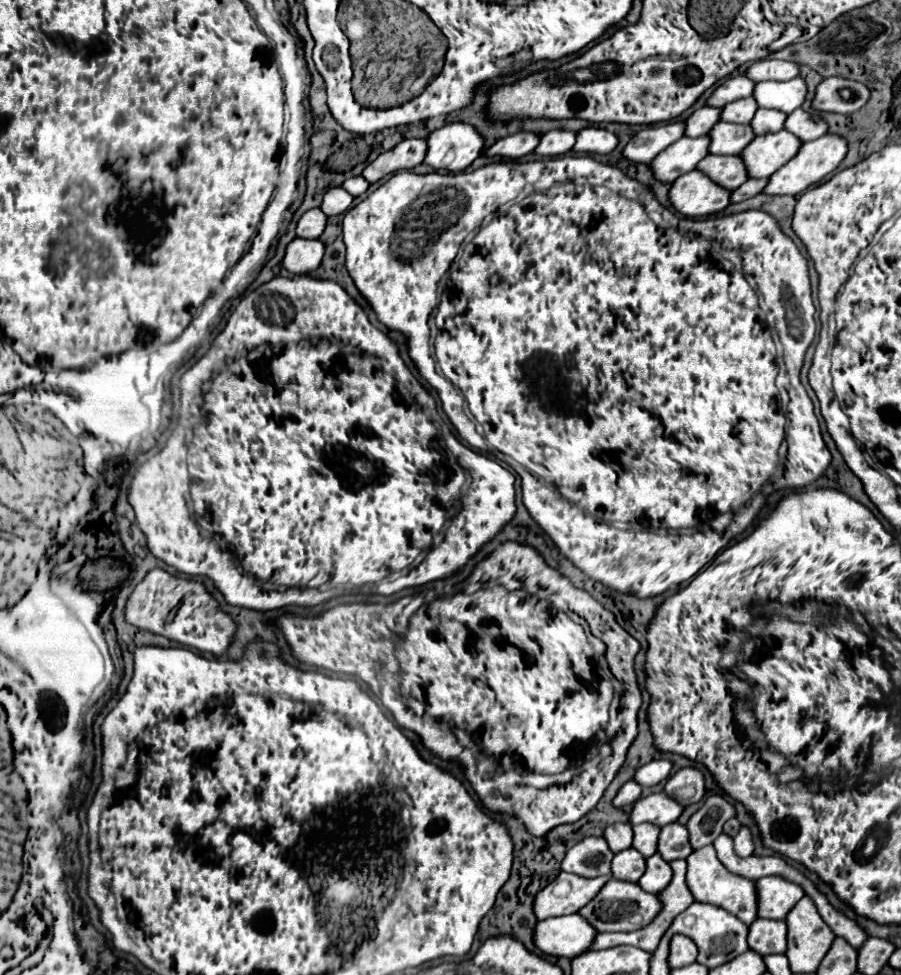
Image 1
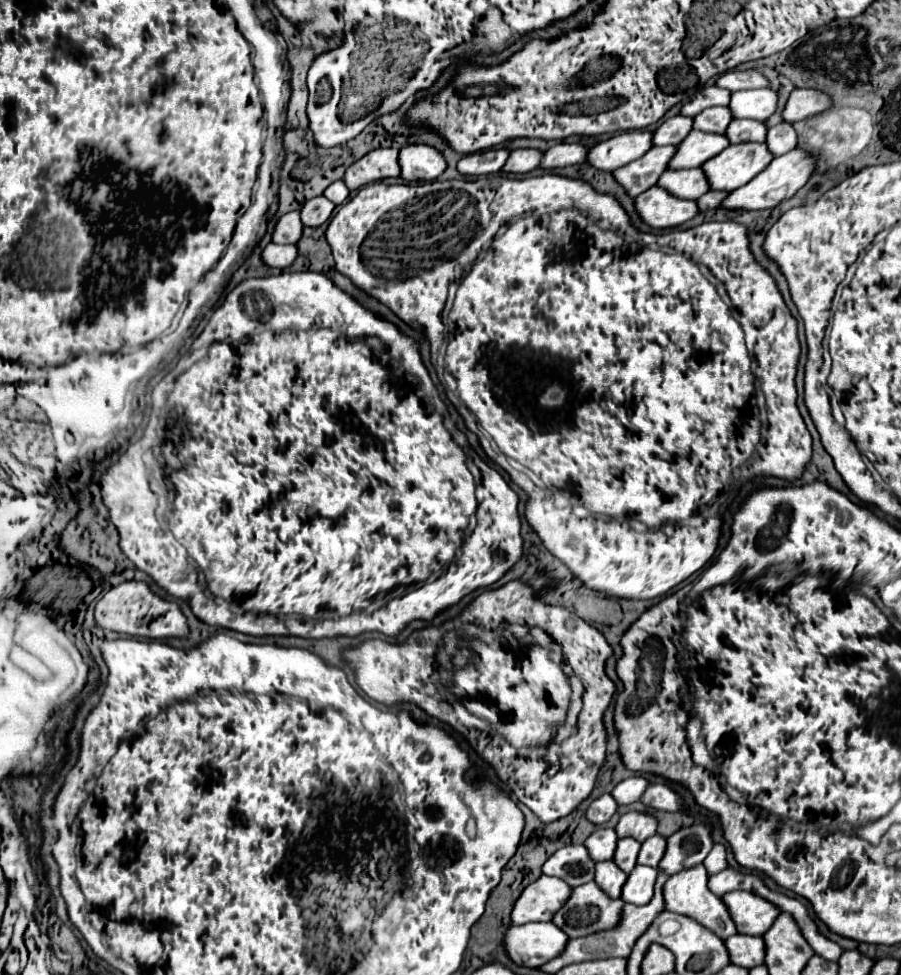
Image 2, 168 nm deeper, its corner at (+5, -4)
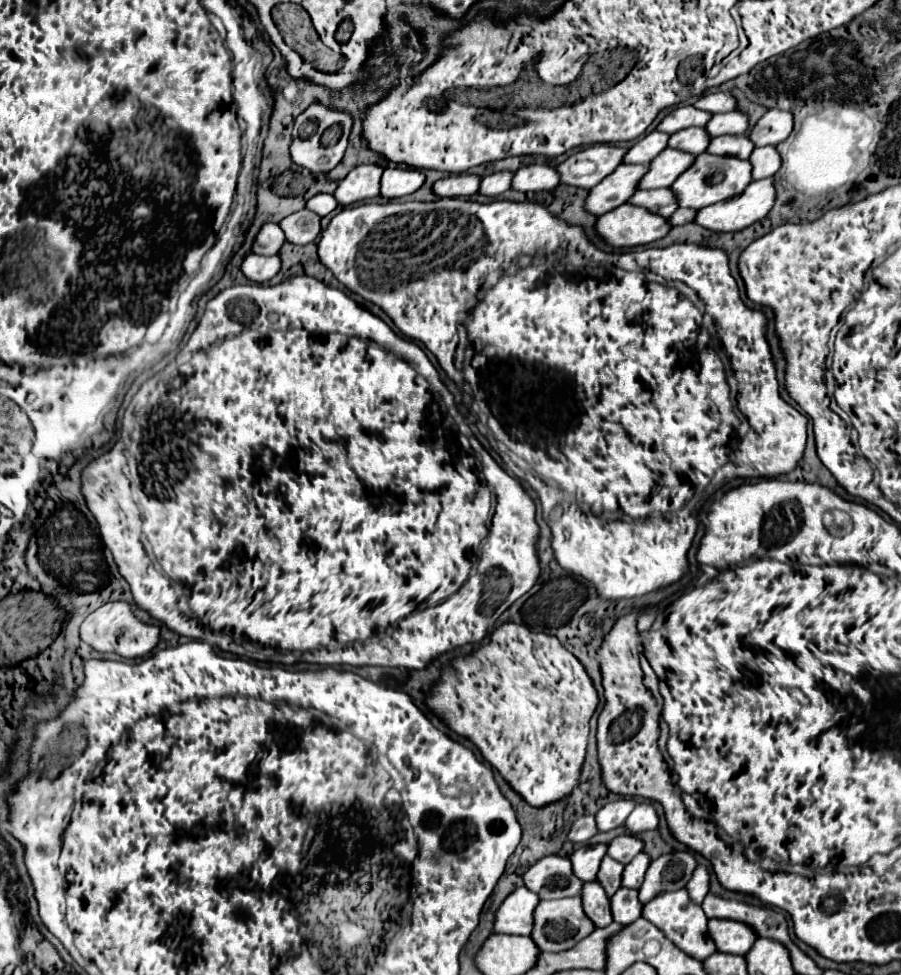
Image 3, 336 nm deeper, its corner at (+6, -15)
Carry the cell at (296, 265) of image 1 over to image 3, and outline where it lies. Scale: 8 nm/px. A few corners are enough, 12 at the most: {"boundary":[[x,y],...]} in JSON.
{"boundary":[[248,254],[242,272],[252,282],[268,282],[280,270],[278,256]]}

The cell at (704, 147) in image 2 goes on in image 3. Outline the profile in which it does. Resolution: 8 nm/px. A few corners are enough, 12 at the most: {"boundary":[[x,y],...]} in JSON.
{"boundary":[[666,148],[648,166],[638,190],[670,186],[692,154]]}

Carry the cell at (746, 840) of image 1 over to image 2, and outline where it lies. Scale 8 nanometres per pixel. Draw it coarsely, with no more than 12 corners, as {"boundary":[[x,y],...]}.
{"boundary":[[721,843],[703,861],[709,875],[727,867],[727,849]]}

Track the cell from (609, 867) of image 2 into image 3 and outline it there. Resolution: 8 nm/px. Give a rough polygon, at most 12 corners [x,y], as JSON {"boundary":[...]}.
{"boundary":[[596,880],[582,888],[582,908],[596,928],[612,922],[610,900]]}

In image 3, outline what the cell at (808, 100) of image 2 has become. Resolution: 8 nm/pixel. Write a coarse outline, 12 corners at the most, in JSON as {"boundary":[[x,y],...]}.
{"boundary":[[768,110],[750,130],[754,146],[776,146],[792,114]]}

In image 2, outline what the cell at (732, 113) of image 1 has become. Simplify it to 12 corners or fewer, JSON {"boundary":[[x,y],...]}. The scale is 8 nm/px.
{"boundary":[[711,107],[695,117],[695,129],[725,133],[729,107]]}

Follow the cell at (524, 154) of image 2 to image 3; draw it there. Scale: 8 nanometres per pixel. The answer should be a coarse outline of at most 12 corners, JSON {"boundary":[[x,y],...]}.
{"boundary":[[512,172],[484,176],[478,194],[498,196],[510,188]]}

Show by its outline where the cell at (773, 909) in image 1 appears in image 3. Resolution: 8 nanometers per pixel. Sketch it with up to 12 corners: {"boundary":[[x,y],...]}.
{"boundary":[[708,920],[718,952],[746,956],[754,930],[734,920]]}

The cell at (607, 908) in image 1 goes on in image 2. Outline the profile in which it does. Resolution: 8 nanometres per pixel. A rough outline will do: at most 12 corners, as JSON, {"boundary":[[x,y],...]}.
{"boundary":[[591,881],[573,889],[553,923],[569,937],[619,925],[623,899]]}

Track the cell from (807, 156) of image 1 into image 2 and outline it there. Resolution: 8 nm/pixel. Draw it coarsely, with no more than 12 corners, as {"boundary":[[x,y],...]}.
{"boundary":[[805,149],[775,157],[725,209],[773,209],[815,175]]}

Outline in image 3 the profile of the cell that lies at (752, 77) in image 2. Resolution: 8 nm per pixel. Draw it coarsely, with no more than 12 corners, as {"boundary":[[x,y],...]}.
{"boundary":[[724,92],[700,96],[694,106],[704,112],[730,112],[736,100]]}

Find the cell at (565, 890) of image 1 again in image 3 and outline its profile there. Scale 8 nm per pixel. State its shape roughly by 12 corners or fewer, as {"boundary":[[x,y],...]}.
{"boundary":[[516,888],[494,914],[494,932],[530,936],[538,896]]}

